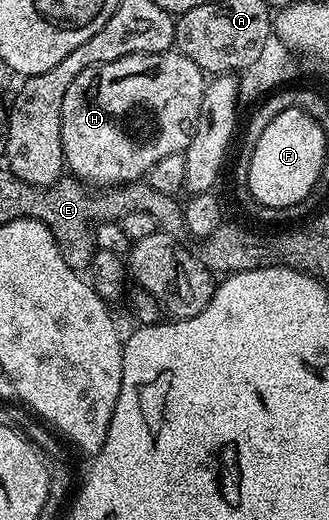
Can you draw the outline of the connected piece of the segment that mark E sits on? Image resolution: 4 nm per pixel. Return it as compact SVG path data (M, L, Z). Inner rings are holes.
M63 175L48 187L34 186L32 191L24 191L20 199L24 199L24 211L20 211L20 219L36 219L46 224L60 247L67 267L81 273L91 268L98 249L95 225L117 223L131 213L140 212L154 217L157 228L169 238L182 239L189 234L183 217L183 206L178 203L180 201L173 195L159 192L143 180L92 190L76 176Z

